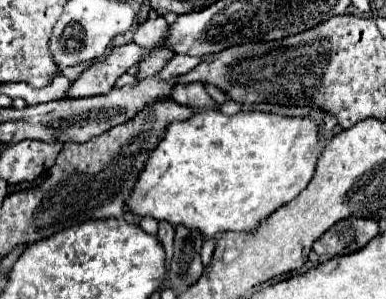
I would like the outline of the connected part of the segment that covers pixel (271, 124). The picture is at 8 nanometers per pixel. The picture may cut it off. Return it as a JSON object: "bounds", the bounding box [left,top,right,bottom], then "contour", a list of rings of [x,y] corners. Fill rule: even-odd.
{"bounds":[127,109,317,239],"contour":[[[217,109],[197,111],[185,121],[169,125],[163,141],[157,143],[157,149],[153,149],[153,155],[145,161],[145,169],[127,201],[127,209],[139,217],[149,215],[157,221],[167,221],[173,227],[185,225],[187,229],[197,229],[207,239],[225,231],[255,233],[261,221],[307,187],[317,165],[317,141],[317,125],[311,119],[281,117],[261,111],[241,111],[233,117]]]}

